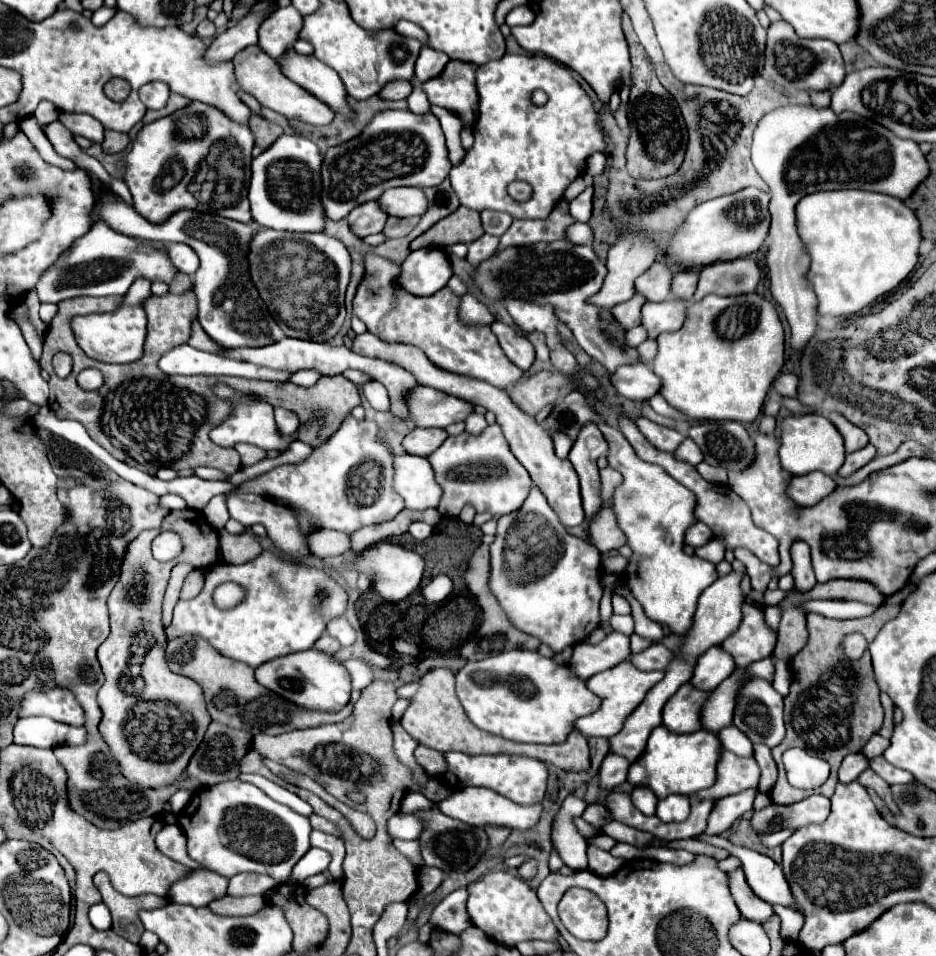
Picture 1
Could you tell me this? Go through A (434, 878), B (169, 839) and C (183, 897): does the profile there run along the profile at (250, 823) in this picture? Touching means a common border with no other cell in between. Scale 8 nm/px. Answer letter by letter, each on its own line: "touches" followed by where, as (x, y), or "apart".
A: apart
B: touches (186, 846)
C: touches (217, 873)

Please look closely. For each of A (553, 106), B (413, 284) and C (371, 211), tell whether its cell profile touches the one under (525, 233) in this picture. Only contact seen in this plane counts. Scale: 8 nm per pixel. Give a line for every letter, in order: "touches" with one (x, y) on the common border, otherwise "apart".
A: touches (535, 219)
B: apart
C: apart

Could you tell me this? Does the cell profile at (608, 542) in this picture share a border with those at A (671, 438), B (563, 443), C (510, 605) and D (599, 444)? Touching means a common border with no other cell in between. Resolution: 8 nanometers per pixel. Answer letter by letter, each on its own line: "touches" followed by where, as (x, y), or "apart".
A: apart
B: apart
C: touches (596, 547)
D: touches (596, 514)

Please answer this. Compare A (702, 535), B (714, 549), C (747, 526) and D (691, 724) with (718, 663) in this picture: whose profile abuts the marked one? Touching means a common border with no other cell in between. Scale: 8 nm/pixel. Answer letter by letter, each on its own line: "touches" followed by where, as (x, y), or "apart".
A: apart
B: apart
C: apart
D: touches (698, 688)

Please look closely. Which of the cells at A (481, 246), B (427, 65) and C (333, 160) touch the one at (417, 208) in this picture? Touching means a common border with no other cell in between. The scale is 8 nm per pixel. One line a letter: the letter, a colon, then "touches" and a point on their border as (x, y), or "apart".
A: apart
B: apart
C: touches (400, 186)

